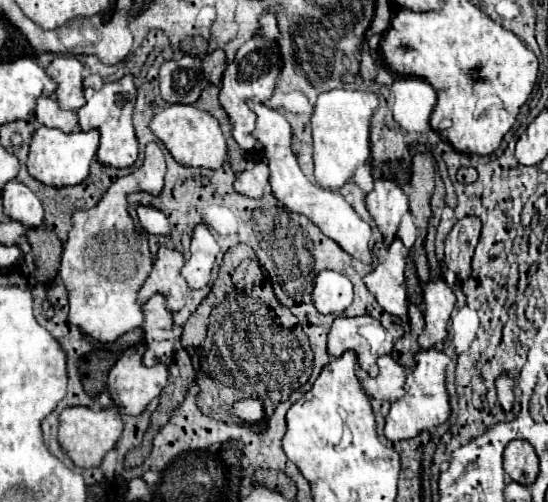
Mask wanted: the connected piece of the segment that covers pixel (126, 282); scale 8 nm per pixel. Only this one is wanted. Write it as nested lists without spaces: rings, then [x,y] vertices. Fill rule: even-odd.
[[[156,143],[146,145],[144,153],[146,157],[140,169],[128,177],[116,179],[92,209],[74,213],[72,229],[62,251],[62,265],[58,275],[68,291],[68,319],[82,333],[100,343],[116,341],[120,335],[144,323],[136,295],[152,271],[152,255],[148,251],[148,237],[142,233],[138,237],[134,223],[126,211],[126,195],[132,191],[158,195],[164,187],[166,173],[166,161]],[[112,267],[116,267],[116,279],[112,277]]]

